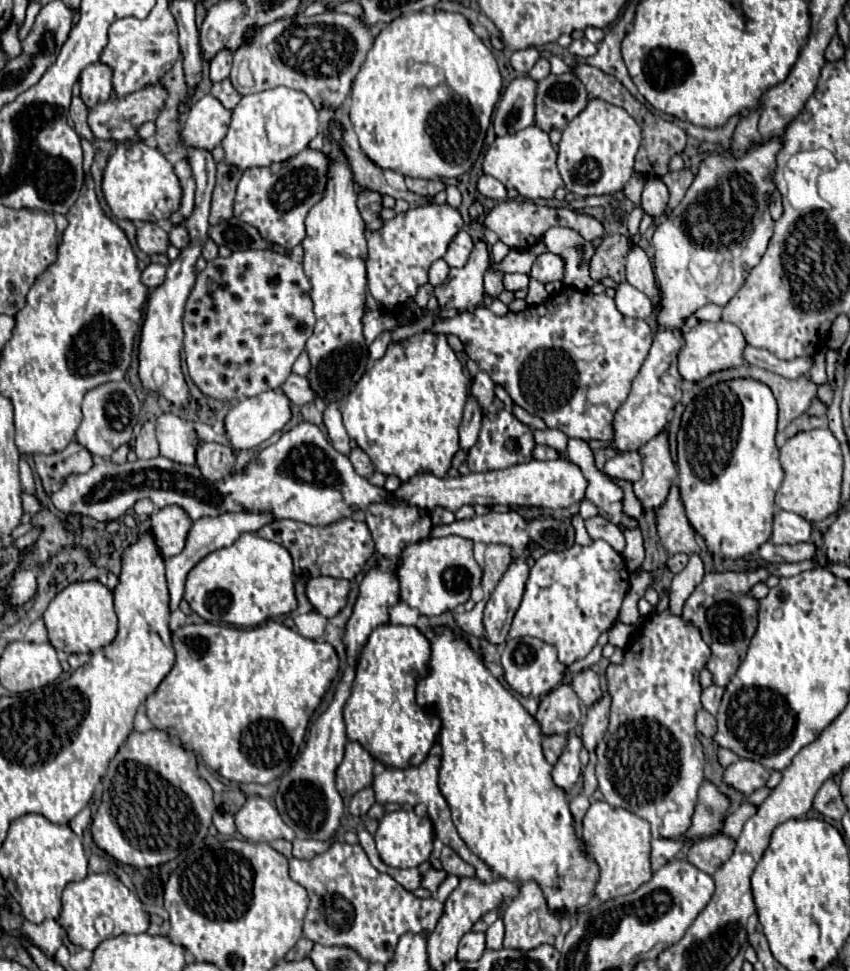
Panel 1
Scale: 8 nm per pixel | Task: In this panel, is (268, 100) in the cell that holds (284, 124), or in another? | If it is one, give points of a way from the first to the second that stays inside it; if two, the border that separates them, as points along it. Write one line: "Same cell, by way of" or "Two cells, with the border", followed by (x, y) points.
Same cell, by way of (286, 102)

